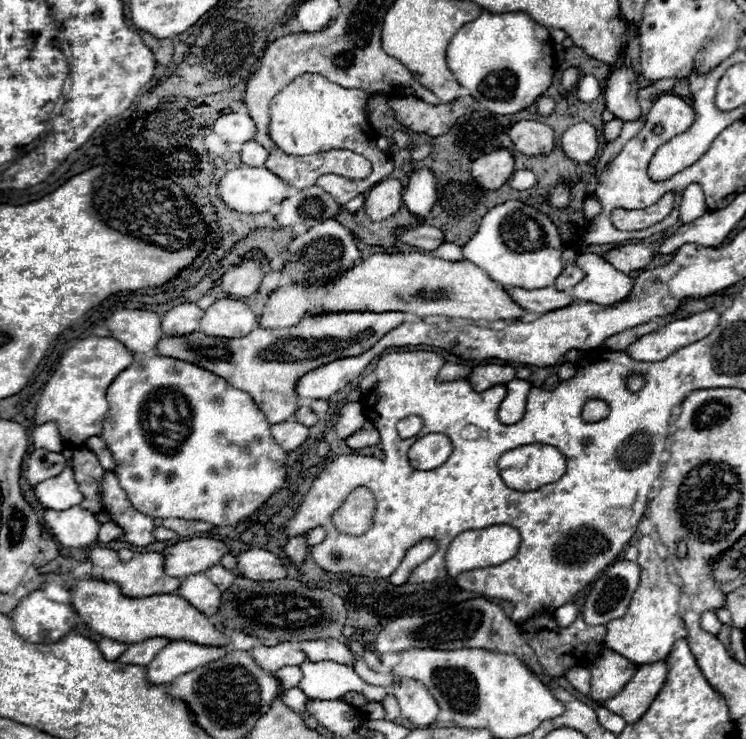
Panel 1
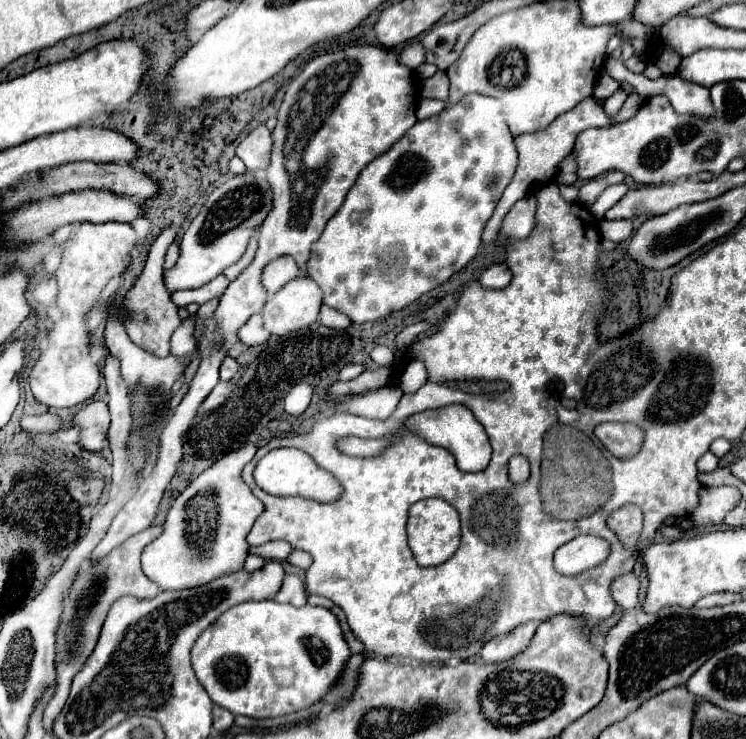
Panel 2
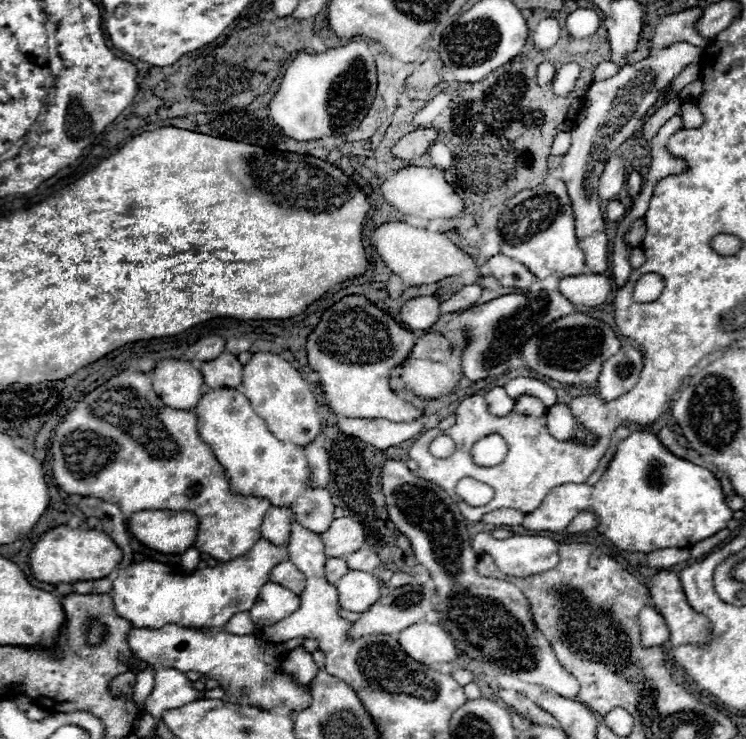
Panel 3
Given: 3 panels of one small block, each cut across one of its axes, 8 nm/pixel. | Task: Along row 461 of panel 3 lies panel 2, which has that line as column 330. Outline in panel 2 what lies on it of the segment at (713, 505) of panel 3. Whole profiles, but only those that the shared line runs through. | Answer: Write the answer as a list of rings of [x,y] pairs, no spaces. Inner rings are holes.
[[[262,600],[242,602],[208,626],[192,648],[192,668],[214,704],[228,708],[232,714],[244,714],[250,718],[276,718],[318,702],[340,676],[348,656],[348,644],[342,636],[336,616],[330,610],[312,608],[308,604],[296,608],[292,604]]]

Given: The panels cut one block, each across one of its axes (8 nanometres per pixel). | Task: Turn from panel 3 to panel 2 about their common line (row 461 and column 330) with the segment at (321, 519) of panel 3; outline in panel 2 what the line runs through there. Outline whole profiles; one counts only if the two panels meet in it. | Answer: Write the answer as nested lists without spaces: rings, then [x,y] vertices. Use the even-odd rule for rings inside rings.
[[[468,94],[468,96],[464,96],[464,100],[460,100],[460,104],[446,106],[440,114],[436,114],[428,120],[416,122],[390,150],[380,154],[376,160],[372,160],[360,172],[354,188],[346,194],[344,204],[334,214],[334,218],[328,220],[320,240],[316,240],[312,244],[312,252],[310,252],[310,258],[308,258],[308,268],[306,268],[308,276],[312,280],[316,280],[316,284],[322,288],[324,304],[340,310],[352,322],[374,322],[374,320],[384,318],[384,316],[388,316],[396,310],[402,310],[404,306],[412,304],[422,294],[430,292],[432,288],[436,288],[440,284],[444,284],[452,274],[460,272],[478,254],[478,248],[482,244],[480,234],[484,230],[484,224],[492,216],[492,212],[496,208],[496,202],[500,200],[504,188],[510,184],[510,180],[516,172],[516,164],[518,164],[518,152],[516,152],[514,136],[512,136],[508,124],[504,124],[504,120],[500,118],[498,108],[500,108],[498,100],[494,100],[494,98],[488,98],[488,96],[482,96],[482,94]]]

